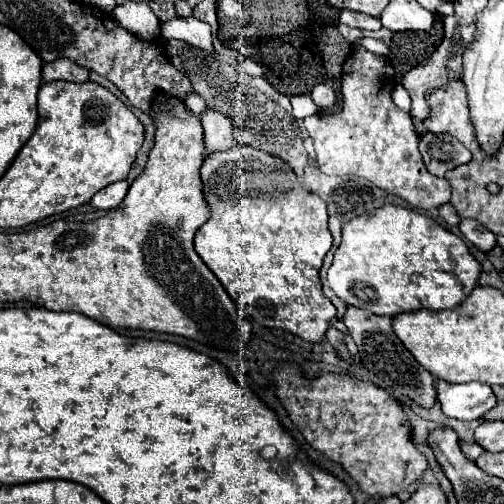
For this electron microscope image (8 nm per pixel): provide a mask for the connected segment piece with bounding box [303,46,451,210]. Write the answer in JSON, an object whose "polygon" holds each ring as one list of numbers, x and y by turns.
{"polygon":[[355,46,351,54,347,56,343,64,343,76,341,76,341,110,337,114,315,114,303,120,309,136,313,138,317,164,319,168,329,176,345,176,355,174,361,178,367,178,377,188,395,194,409,202,413,208,437,208,441,204,447,204,451,198,451,186,445,178,435,178,427,172,421,154,419,154,419,134,411,122,409,112,403,112,395,106,391,100,391,92,395,88,395,70,385,56,377,56,363,46]]}

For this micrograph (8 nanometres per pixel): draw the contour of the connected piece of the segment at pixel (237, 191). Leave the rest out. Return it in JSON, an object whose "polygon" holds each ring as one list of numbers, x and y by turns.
{"polygon":[[235,144,233,148,229,148,229,152,217,152,213,156,207,156,203,160,203,166,201,166,201,180,203,180,203,194,205,194,205,200,211,208,211,218,197,230,195,234,195,250,197,254,201,256,201,260,207,264,207,268,219,278,219,282,223,284,223,288,231,294,231,298,235,300,235,304,249,316,253,318,255,322,259,322,261,326,265,328,281,328,281,330,287,330,291,334,297,334,301,336,303,340,307,342,321,342,325,338,325,332,329,328,329,322,331,318,337,314,335,306,331,304,331,300,323,294,321,290,321,280,319,280,319,270,321,270,321,264,323,264,323,258,325,254,329,252,331,248,331,232,327,228,327,204,313,192,303,192,299,180,297,180,297,174,289,168,289,164,285,164,279,156,273,156,269,152,261,152,257,148,249,148,249,146,241,146,241,144]]}

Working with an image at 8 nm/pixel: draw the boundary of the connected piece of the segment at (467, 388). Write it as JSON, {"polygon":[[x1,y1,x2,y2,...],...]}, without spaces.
{"polygon":[[439,380,437,400,441,402,443,412,457,420,477,420,497,404,491,388,481,382,449,384]]}

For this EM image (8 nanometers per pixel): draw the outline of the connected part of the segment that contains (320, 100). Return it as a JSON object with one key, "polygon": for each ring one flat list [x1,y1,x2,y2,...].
{"polygon":[[317,84,314,86,313,92,311,92,311,100,321,108,321,110,327,110,335,104,335,90,327,84]]}

